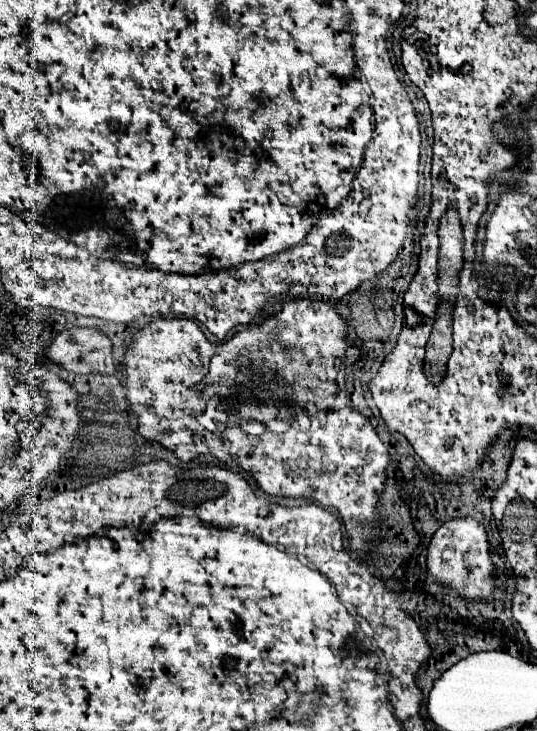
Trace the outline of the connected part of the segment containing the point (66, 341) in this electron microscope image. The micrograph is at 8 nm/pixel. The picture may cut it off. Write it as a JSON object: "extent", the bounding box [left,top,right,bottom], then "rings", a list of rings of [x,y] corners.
{"extent":[45,328,113,374],"rings":[[[71,328],[53,340],[45,358],[73,374],[113,374],[111,340],[93,328]]]}

